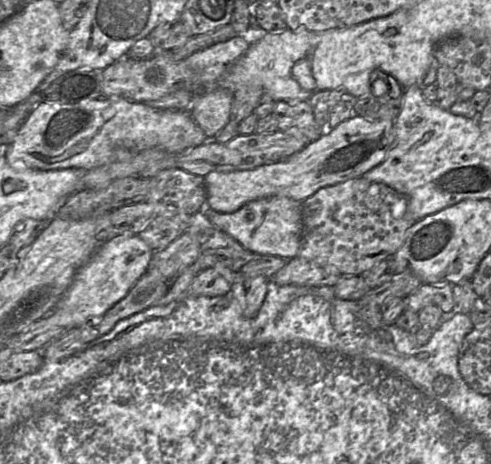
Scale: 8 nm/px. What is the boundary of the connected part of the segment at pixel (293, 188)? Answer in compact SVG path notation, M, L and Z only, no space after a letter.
M354 115L280 161L250 170L208 173L204 176L207 207L226 214L237 211L250 201L272 196L302 202L322 187L363 176L386 159L394 141L394 121Z

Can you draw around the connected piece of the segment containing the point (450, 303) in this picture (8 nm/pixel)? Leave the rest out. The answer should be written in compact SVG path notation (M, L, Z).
M449 282L421 283L405 297L405 309L419 312L429 305L437 306L443 312L448 312L454 307L453 290Z

